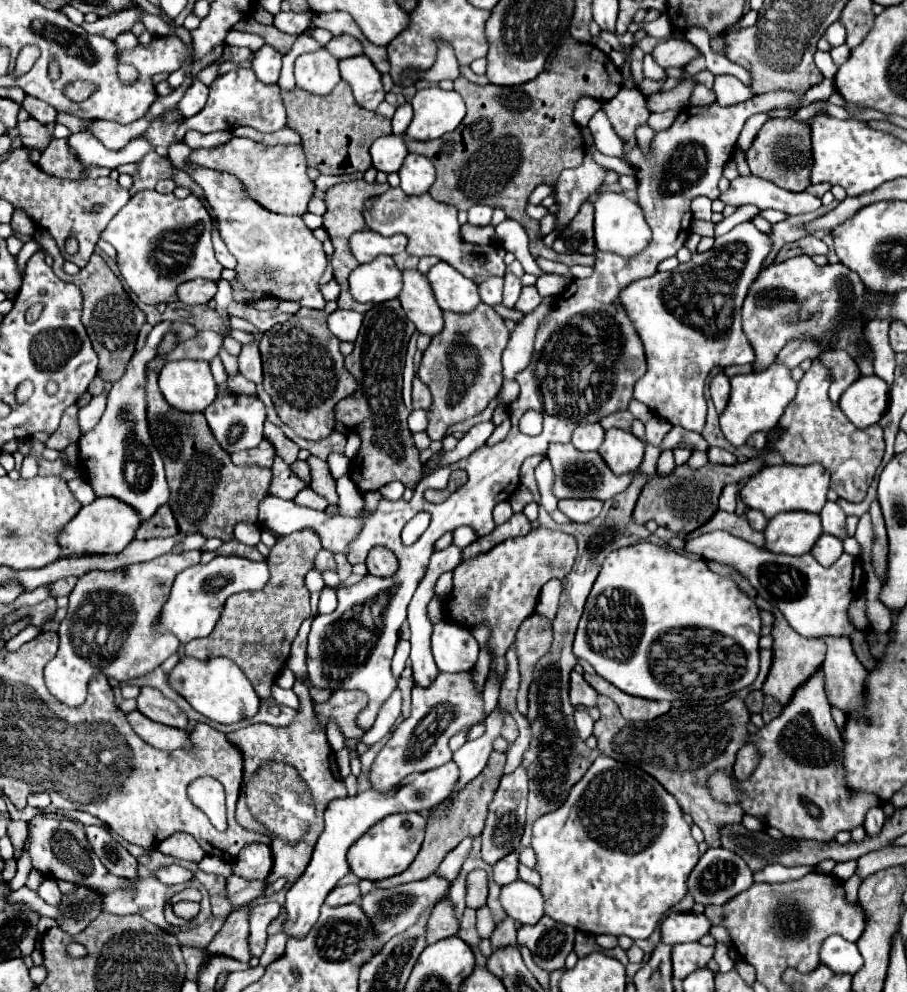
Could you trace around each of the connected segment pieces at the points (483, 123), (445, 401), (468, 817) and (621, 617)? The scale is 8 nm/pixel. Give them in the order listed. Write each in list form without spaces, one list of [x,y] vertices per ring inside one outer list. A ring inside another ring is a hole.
[[[565,37],[563,47],[557,49],[549,69],[523,85],[509,89],[489,83],[481,87],[465,77],[455,79],[455,91],[467,105],[463,125],[439,141],[413,141],[413,147],[409,147],[413,153],[427,155],[437,167],[437,189],[429,189],[429,195],[459,211],[467,211],[473,205],[501,207],[509,219],[515,219],[525,227],[531,241],[530,252],[535,259],[542,257],[567,267],[593,265],[593,255],[562,255],[543,245],[543,239],[539,239],[539,221],[527,217],[525,205],[537,185],[547,183],[555,187],[563,169],[579,167],[583,163],[585,145],[579,125],[573,123],[577,99],[589,95],[597,101],[609,101],[623,87],[637,89],[633,77],[623,77],[619,67],[613,65],[613,73],[603,71],[609,63],[611,59],[593,43]]]
[[[479,303],[471,313],[443,313],[445,327],[439,335],[431,339],[431,345],[425,349],[421,367],[419,367],[419,379],[429,387],[433,395],[433,405],[427,411],[427,435],[431,441],[441,441],[447,435],[447,429],[459,421],[465,421],[477,413],[481,413],[489,401],[499,393],[501,389],[501,353],[507,345],[509,329],[505,327],[501,315],[497,315],[489,305]],[[477,355],[477,363],[473,361],[475,369],[471,369],[469,357]],[[449,367],[457,367],[457,383],[453,381],[453,373]]]
[[[493,751],[489,755],[487,767],[483,769],[483,773],[477,777],[477,781],[471,783],[471,787],[463,789],[463,793],[459,793],[459,801],[455,801],[455,805],[451,805],[451,813],[447,813],[447,817],[443,817],[443,821],[435,821],[431,815],[427,817],[427,835],[423,841],[423,847],[419,851],[419,855],[415,857],[415,861],[409,865],[407,871],[403,871],[401,875],[389,877],[387,881],[379,881],[379,887],[397,887],[401,883],[409,883],[409,881],[419,881],[419,879],[427,879],[429,875],[433,875],[433,871],[439,867],[439,861],[443,861],[443,857],[455,849],[465,837],[477,837],[483,831],[483,821],[487,817],[487,805],[493,799],[493,793],[499,785],[499,779],[503,775],[503,767],[505,767],[505,753]]]
[[[645,541],[621,547],[605,559],[579,621],[573,653],[589,661],[599,677],[627,695],[651,701],[717,699],[755,681],[759,673],[759,637],[759,609],[729,577],[713,573],[705,561],[691,561],[673,549]]]

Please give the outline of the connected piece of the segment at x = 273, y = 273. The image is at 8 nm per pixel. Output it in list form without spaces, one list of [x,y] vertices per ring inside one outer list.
[[[175,143],[169,147],[169,161],[177,169],[189,173],[203,187],[205,197],[215,211],[221,239],[237,259],[237,277],[231,281],[233,299],[237,303],[251,303],[259,297],[271,295],[281,301],[295,301],[301,307],[323,309],[327,301],[319,291],[319,279],[327,267],[327,257],[321,241],[315,239],[303,219],[267,213],[267,209],[255,205],[255,201],[243,193],[243,185],[227,173],[215,173],[213,169],[195,169],[195,173],[191,173],[185,163],[187,153],[191,153],[191,149],[185,143]]]

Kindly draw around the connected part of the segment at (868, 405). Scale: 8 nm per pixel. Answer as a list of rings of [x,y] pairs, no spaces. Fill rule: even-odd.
[[[861,375],[843,395],[841,395],[841,411],[847,419],[859,427],[871,427],[879,423],[889,403],[889,387],[877,375]]]

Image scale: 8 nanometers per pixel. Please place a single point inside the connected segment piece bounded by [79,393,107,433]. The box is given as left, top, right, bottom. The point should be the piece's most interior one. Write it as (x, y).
(89, 415)

